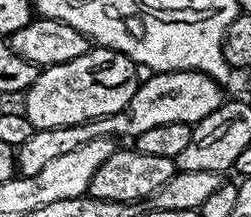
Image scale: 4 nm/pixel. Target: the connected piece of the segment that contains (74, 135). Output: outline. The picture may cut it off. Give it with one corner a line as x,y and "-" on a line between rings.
208,71
153,72
146,80
144,77
138,83
135,94
131,94
131,102
127,102
127,106
115,114
91,120
87,124
36,129
27,142
16,149
18,173
22,176
39,174
47,162
63,154
71,154
75,146
83,146
100,136
136,138
147,134
147,130
155,130
155,126
167,126
171,122
198,124
203,118
215,114
215,110
219,110
219,106
227,99
227,93
221,89
220,82
205,72

